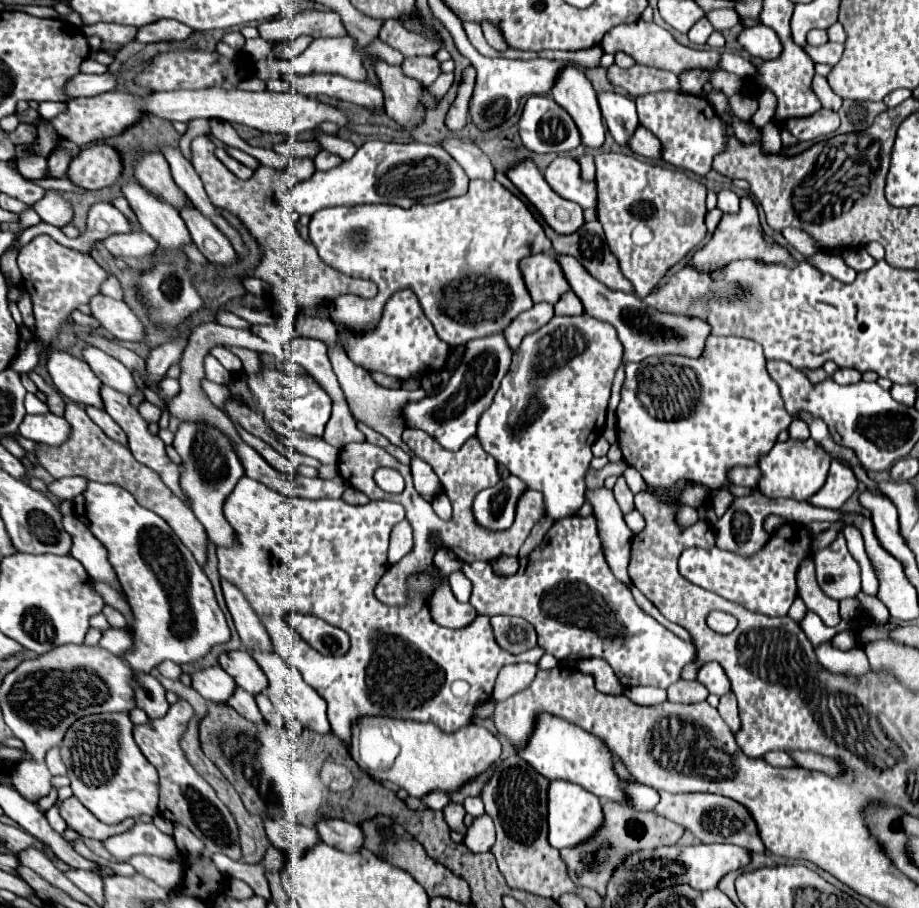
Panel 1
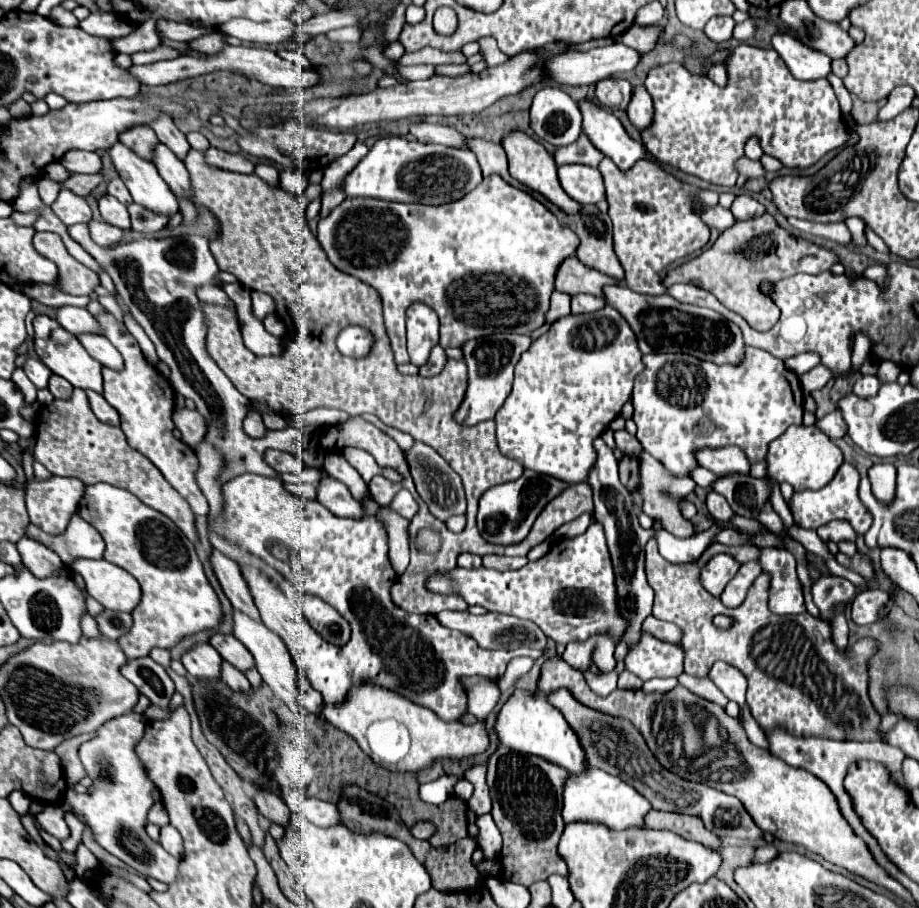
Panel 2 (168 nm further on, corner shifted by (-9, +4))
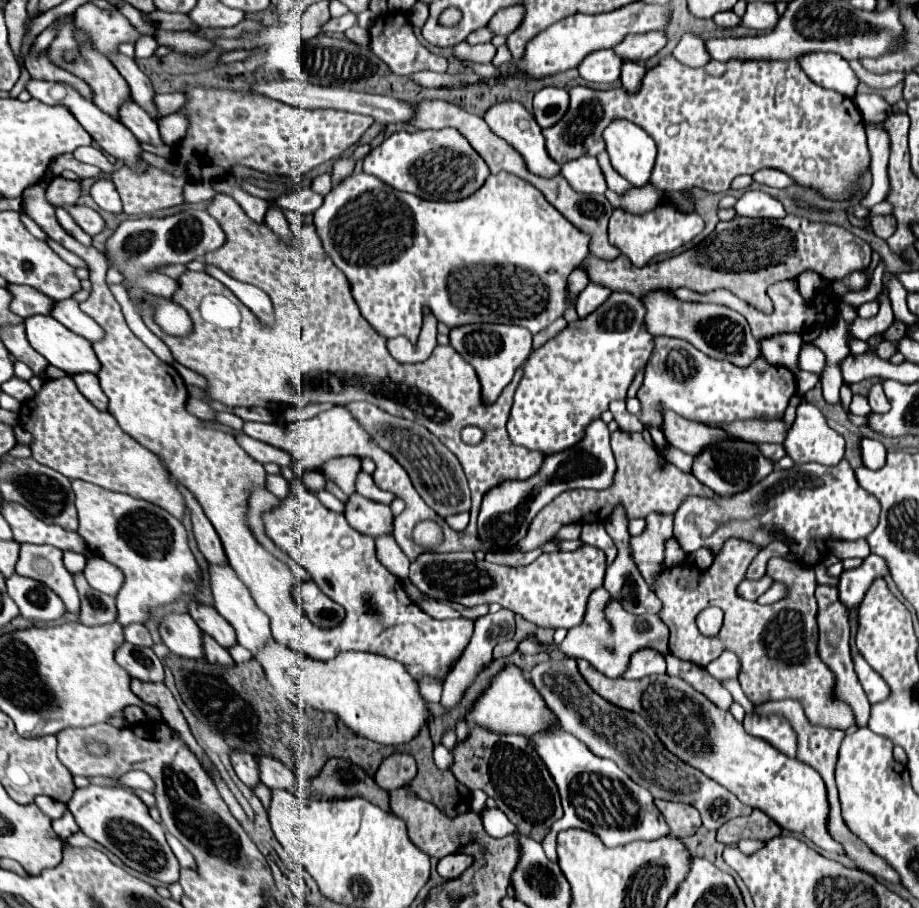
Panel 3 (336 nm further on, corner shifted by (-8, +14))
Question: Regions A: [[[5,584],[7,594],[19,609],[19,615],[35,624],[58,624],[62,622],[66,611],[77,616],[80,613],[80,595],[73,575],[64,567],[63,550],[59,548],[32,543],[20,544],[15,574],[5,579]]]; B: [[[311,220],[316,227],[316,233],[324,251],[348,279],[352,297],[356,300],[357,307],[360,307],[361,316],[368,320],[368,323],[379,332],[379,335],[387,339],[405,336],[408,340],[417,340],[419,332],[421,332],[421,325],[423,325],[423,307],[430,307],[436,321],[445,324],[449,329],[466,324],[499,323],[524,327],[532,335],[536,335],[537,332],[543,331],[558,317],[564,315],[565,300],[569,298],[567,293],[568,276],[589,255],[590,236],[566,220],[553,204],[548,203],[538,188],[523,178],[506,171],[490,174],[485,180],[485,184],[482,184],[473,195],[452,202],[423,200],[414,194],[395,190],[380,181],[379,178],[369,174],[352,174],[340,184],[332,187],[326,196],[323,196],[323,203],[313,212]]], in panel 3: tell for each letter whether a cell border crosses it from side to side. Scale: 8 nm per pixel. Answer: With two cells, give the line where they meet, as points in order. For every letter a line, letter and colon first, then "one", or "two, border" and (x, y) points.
A: two, border (15, 573), (36, 579), (49, 587), (63, 601), (67, 610)
B: one

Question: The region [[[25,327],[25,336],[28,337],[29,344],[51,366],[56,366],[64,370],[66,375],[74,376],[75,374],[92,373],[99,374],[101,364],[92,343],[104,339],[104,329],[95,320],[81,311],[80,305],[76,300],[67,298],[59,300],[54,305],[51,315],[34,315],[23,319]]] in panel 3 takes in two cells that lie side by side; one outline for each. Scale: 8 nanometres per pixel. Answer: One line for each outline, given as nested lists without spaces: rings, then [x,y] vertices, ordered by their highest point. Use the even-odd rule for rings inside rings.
[[[67,298],[59,300],[54,305],[51,315],[53,318],[64,324],[68,330],[79,334],[89,340],[90,343],[96,343],[104,339],[104,329],[95,320],[81,311],[80,305],[76,300]]]
[[[34,315],[23,319],[23,326],[25,327],[25,336],[28,337],[29,344],[51,366],[56,366],[60,370],[64,370],[66,375],[74,376],[75,374],[92,373],[99,374],[101,364],[96,354],[92,343],[79,334],[74,334],[58,322],[52,315]]]

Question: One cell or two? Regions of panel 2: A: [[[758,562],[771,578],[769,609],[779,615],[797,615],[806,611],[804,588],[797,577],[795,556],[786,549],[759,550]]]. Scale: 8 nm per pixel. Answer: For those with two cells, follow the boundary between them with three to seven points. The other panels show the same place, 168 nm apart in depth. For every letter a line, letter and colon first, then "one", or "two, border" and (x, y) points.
A: one

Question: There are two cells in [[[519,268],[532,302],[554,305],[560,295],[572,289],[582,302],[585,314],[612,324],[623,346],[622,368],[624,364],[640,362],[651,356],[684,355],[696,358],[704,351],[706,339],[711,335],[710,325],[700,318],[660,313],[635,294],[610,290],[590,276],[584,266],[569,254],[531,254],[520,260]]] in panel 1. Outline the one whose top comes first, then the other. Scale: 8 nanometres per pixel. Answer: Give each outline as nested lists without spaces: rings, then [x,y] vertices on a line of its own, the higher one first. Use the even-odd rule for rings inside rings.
[[[554,252],[531,254],[519,262],[522,278],[532,302],[554,305],[560,295],[571,290],[555,255]]]
[[[556,254],[555,258],[572,292],[582,302],[584,313],[614,326],[623,346],[622,368],[624,364],[640,362],[651,356],[684,355],[696,358],[701,355],[701,351],[704,351],[706,339],[711,335],[711,327],[700,318],[660,313],[635,294],[610,290],[590,276],[574,256]]]

